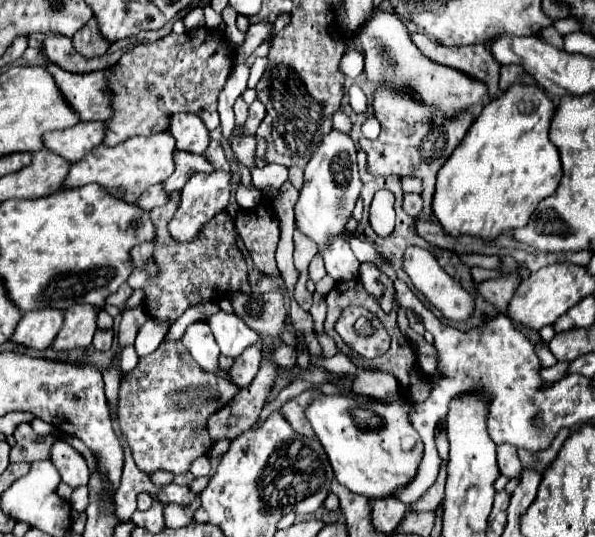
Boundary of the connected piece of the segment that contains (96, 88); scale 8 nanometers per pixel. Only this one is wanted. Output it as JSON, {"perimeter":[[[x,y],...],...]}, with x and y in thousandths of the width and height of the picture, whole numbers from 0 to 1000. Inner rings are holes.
{"perimeter":[[[77,119],[91,142],[101,171],[114,194],[134,212],[138,223],[182,223],[185,220],[185,175],[178,175],[182,130],[151,138],[118,138],[97,123]]]}

